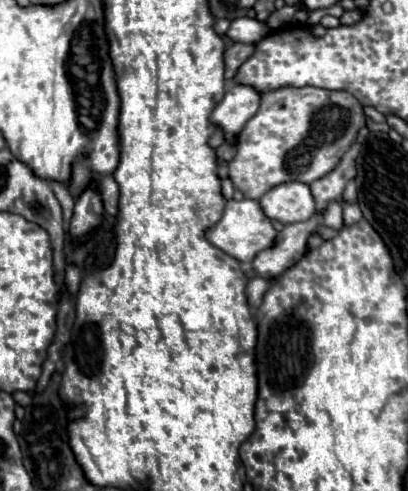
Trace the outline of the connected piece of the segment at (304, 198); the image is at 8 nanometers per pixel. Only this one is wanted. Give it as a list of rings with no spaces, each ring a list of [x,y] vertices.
[[[301,181],[277,185],[259,199],[259,205],[263,205],[267,217],[281,221],[283,225],[307,221],[315,213],[315,197],[309,185]]]

